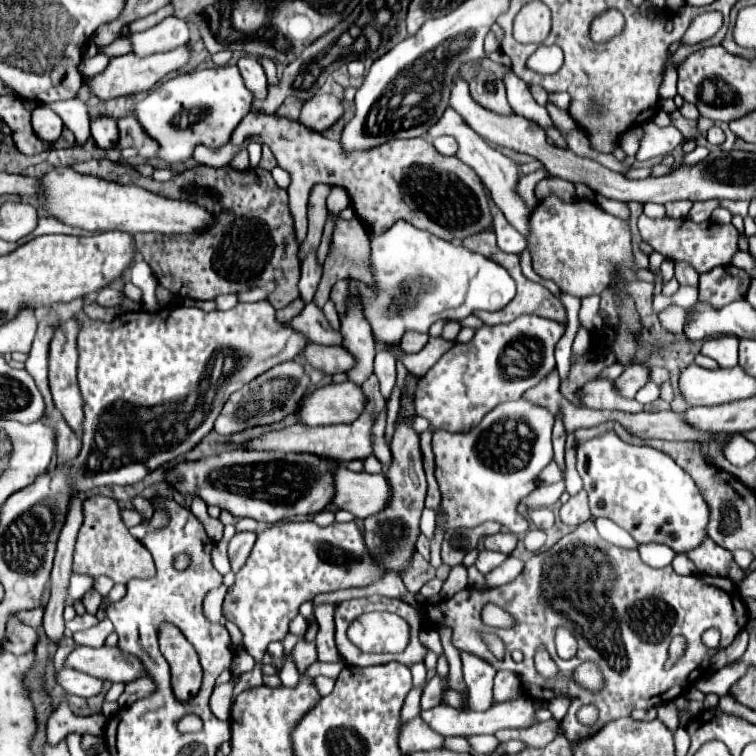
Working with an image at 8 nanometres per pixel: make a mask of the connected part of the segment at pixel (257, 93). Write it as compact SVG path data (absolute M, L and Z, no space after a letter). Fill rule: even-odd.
M248 55L240 57L238 59L238 67L240 67L240 73L244 77L244 83L254 93L254 97L264 97L268 81L266 81L266 73L264 73L262 65L258 63L258 59L248 57Z

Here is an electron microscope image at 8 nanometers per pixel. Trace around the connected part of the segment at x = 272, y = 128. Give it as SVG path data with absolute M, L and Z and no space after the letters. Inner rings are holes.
M250 111L248 117L240 121L226 145L218 149L196 147L192 159L200 165L224 167L252 141L268 145L278 165L292 175L292 183L288 187L289 208L294 217L294 235L298 243L304 241L307 235L308 198L312 185L316 183L344 187L352 199L356 215L374 233L384 233L398 219L406 219L418 229L426 229L428 233L446 241L464 239L492 227L492 213L488 209L488 199L480 177L458 157L446 157L438 153L434 145L422 137L408 141L392 139L374 149L358 149L348 153L340 141L332 141L322 133L314 133L298 121Z

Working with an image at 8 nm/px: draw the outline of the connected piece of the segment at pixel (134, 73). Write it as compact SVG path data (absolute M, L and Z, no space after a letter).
M182 45L182 47L166 51L166 53L154 53L154 55L148 55L148 57L136 57L134 53L112 57L108 67L88 81L88 87L90 87L92 95L96 95L102 101L116 99L116 97L126 97L126 95L136 95L140 91L148 91L150 87L154 87L166 73L176 71L182 65L186 65L188 59L190 59L190 47L188 45Z

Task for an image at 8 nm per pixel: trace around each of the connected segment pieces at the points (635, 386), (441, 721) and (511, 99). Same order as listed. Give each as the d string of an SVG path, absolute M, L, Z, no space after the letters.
M632 363L626 367L626 371L614 381L614 387L620 391L622 397L632 399L640 387L648 383L648 367L642 363Z
M522 695L522 697L506 701L506 703L496 703L492 709L488 709L484 713L476 713L470 709L460 711L460 709L452 709L448 705L438 705L438 707L432 707L428 711L422 711L420 717L440 735L470 737L476 733L496 733L498 729L508 729L508 727L512 727L512 729L530 727L530 725L534 725L534 705L526 695Z
M508 71L504 77L502 77L504 85L506 85L506 91L508 91L508 103L512 105L512 109L518 113L518 115L524 115L526 119L532 119L534 123L540 123L542 129L550 129L556 125L552 123L546 107L538 105L532 97L532 93L528 91L528 85L516 77L512 71Z

